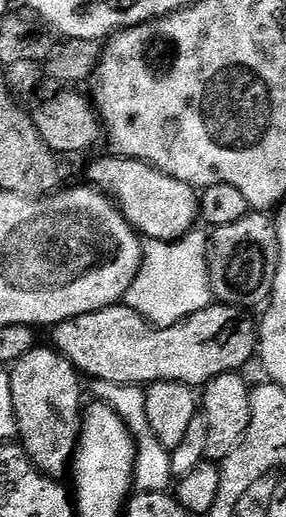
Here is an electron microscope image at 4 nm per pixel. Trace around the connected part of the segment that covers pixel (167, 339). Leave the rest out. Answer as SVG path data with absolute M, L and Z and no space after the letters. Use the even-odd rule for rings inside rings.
M124 302L111 308L96 310L92 314L80 314L62 324L53 325L53 347L83 377L91 376L94 380L103 380L106 386L149 386L160 382L180 382L195 390L212 383L220 374L241 373L242 367L255 359L258 351L258 329L252 323L238 324L234 328L235 309L228 304L211 302L204 310L184 318L167 328L156 328L132 310Z

